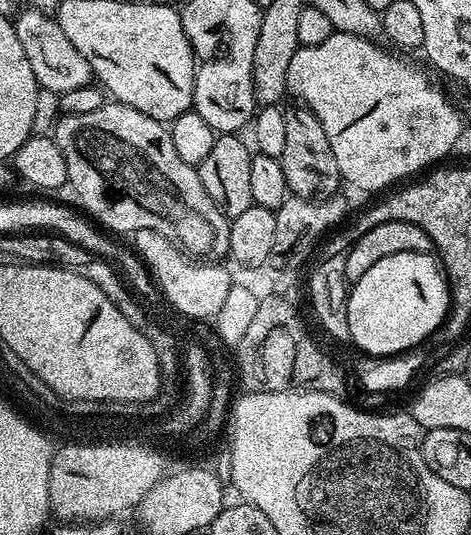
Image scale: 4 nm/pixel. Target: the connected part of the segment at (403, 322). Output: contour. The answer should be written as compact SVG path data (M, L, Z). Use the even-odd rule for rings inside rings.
M393 253L385 261L377 261L365 277L361 277L350 288L348 297L348 319L350 342L356 343L364 355L390 357L410 352L419 342L430 340L431 336L444 323L449 314L449 286L444 269L434 254Z

